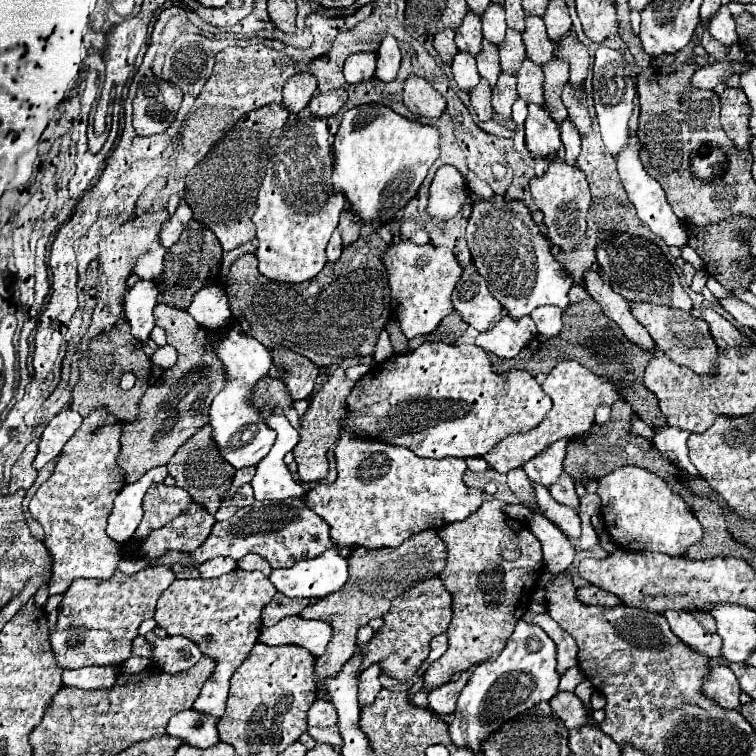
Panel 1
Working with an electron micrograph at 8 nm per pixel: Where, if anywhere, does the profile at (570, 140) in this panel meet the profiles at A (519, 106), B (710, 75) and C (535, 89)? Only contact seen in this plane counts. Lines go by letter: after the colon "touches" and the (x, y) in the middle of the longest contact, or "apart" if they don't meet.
A: apart
B: apart
C: apart

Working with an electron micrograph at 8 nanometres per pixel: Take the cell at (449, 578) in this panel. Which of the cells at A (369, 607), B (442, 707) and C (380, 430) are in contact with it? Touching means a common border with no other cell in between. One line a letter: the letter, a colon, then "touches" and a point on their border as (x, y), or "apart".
A: touches (446, 551)
B: touches (450, 680)
C: apart

